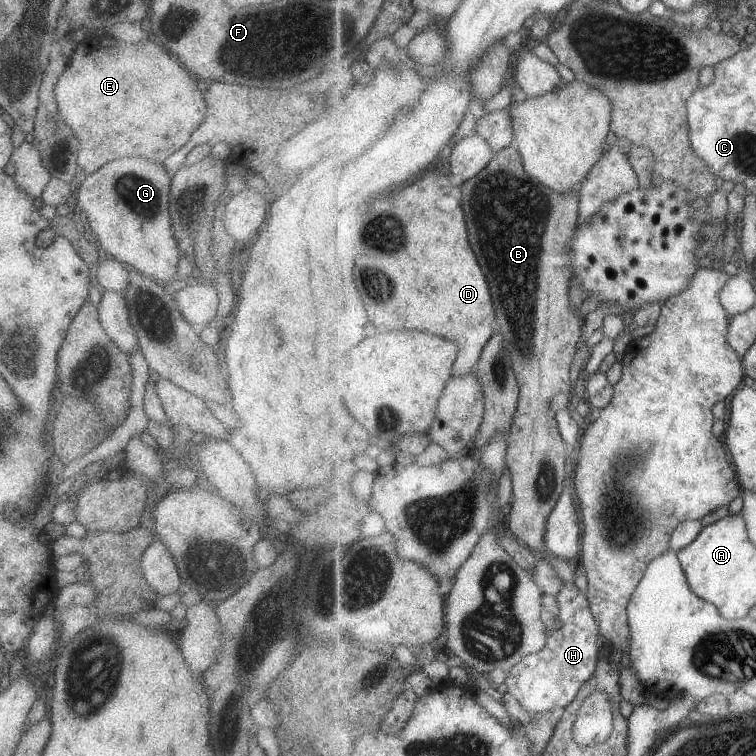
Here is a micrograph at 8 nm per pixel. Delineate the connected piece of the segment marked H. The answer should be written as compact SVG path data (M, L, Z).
M567 582L563 586L562 592L557 596L558 604L561 608L561 619L565 626L548 630L548 642L544 650L531 654L524 661L519 662L512 670L506 673L505 684L508 693L517 700L521 710L525 710L527 715L534 717L537 714L547 714L557 708L564 710L577 698L581 688L597 673L597 666L600 663L599 634L600 627L592 614L592 608L585 592L581 592L574 582Z

